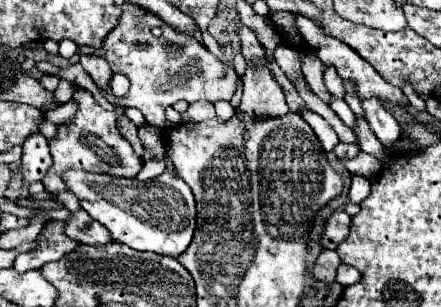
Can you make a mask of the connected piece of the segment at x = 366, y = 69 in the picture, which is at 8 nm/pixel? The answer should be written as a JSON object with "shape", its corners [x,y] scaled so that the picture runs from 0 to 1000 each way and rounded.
{"shape":[[[678,52],[678,59],[673,59],[673,91],[678,91],[683,117],[692,124],[692,137],[696,137],[710,163],[719,163],[714,176],[723,182],[723,195],[728,195],[737,215],[760,215],[760,221],[764,221],[764,241],[769,241],[773,254],[782,254],[782,261],[805,261],[805,267],[810,267],[810,300],[814,300],[814,319],[819,319],[819,326],[850,313],[850,319],[859,319],[859,326],[878,319],[887,339],[914,339],[914,332],[923,332],[923,319],[918,319],[918,306],[909,300],[909,287],[896,287],[896,280],[878,274],[837,202],[819,195],[819,182],[810,182],[810,169],[800,169],[800,156],[791,156],[787,143],[773,143],[773,130],[755,130],[755,117],[737,117],[737,104],[728,104],[714,72]]]}

